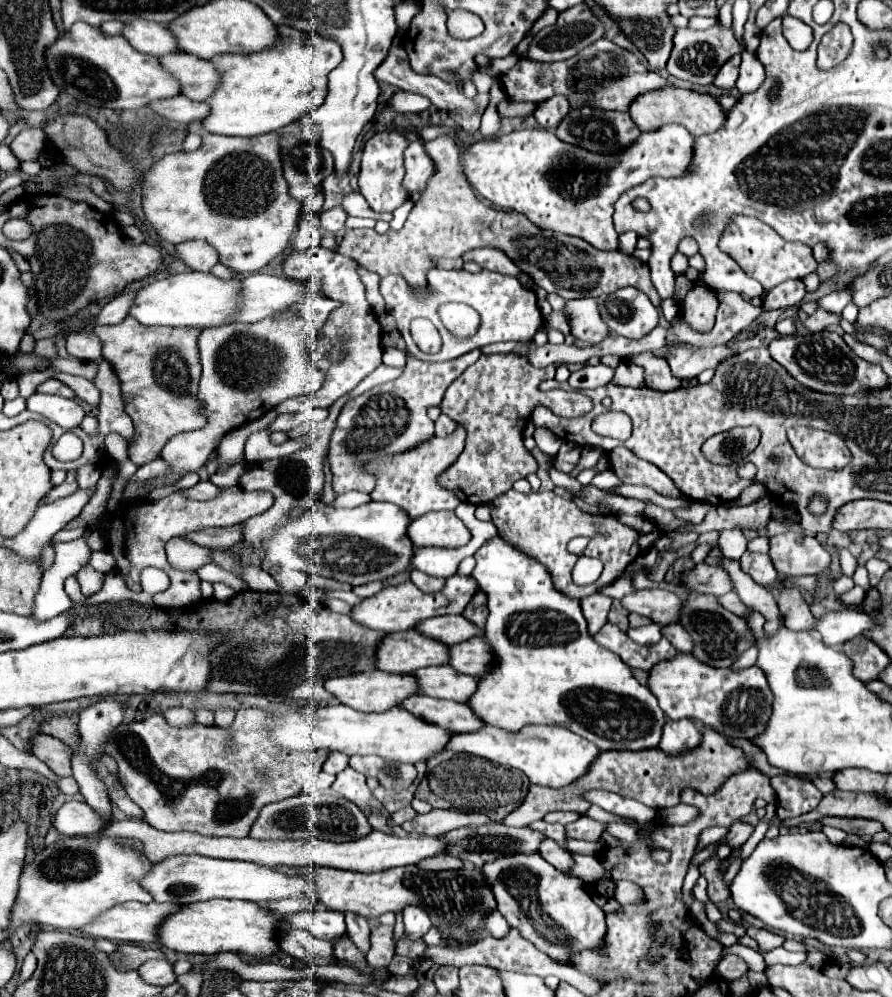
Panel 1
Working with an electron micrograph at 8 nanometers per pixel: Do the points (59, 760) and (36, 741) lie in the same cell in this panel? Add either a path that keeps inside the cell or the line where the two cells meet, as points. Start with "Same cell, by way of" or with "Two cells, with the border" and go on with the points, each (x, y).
Same cell, by way of (47, 751)

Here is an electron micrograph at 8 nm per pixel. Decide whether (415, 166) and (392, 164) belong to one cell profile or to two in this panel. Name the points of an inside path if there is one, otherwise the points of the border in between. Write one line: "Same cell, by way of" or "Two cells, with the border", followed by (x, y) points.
Two cells, with the border (409, 143), (405, 153), (403, 153), (405, 174), (402, 180), (402, 186), (409, 196), (409, 200)

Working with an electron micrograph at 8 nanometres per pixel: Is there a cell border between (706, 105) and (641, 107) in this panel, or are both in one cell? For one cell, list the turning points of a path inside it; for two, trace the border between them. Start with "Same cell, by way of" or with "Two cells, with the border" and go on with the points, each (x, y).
Same cell, by way of (674, 106)

